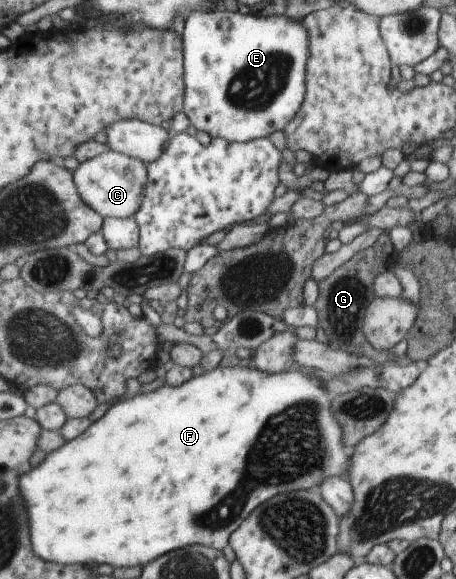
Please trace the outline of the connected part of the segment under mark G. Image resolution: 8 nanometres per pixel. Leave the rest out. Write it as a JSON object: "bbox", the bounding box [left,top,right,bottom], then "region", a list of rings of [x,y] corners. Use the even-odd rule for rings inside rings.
{"bbox":[314,236,393,361],"region":[[[384,236],[364,250],[356,252],[350,260],[343,262],[326,278],[317,282],[318,296],[314,300],[314,310],[318,316],[317,326],[324,330],[327,344],[333,348],[340,348],[344,352],[362,356],[360,361],[369,359],[374,349],[368,344],[362,332],[362,318],[366,312],[366,306],[372,302],[375,294],[372,288],[372,280],[376,274],[386,269],[393,263],[393,250],[390,238]]]}

